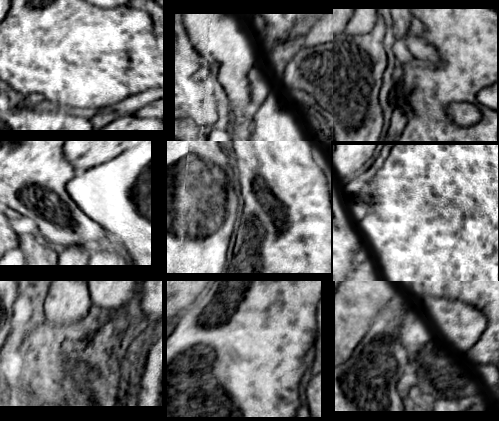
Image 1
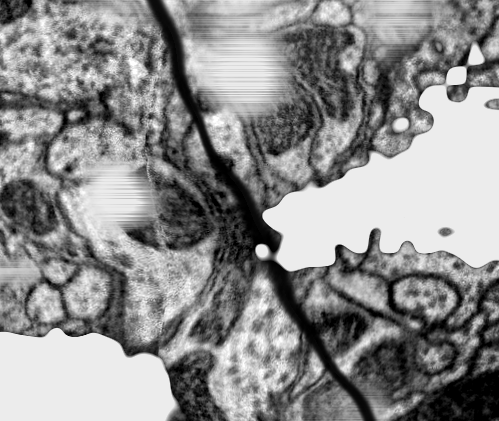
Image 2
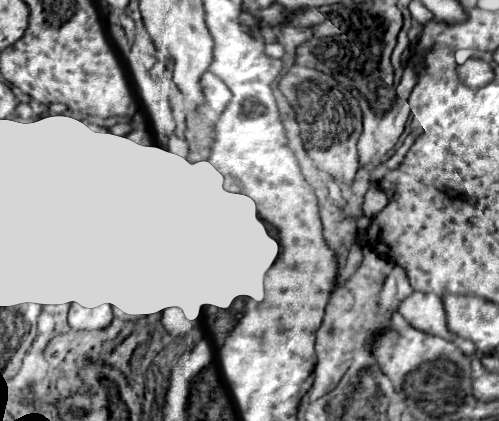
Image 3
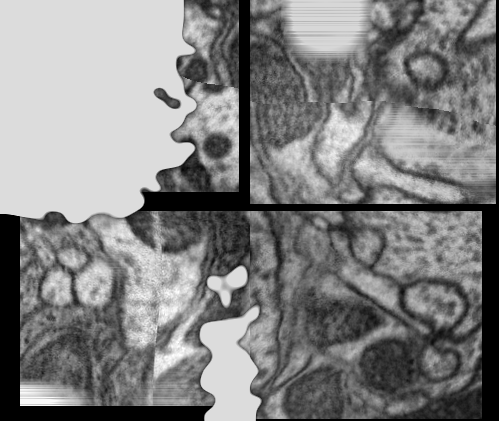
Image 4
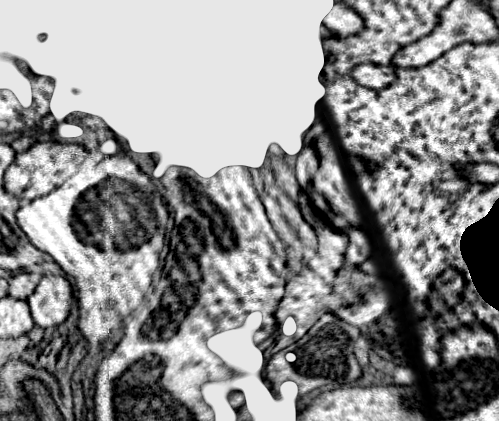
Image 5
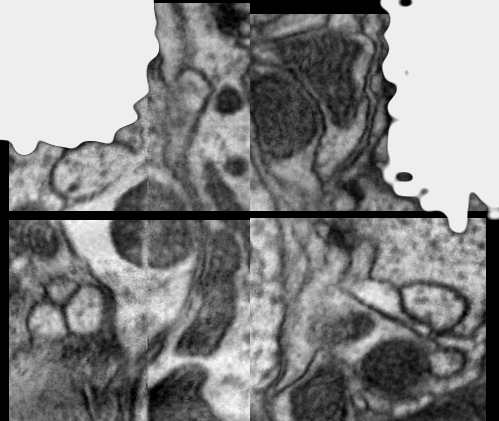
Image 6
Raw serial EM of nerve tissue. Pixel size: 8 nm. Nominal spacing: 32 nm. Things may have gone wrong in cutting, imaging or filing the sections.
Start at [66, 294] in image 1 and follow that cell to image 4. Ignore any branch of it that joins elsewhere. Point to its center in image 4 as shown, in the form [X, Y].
[57, 287]

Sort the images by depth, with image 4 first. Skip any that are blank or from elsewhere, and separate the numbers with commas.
4, 2, 6, 5, 3, 1

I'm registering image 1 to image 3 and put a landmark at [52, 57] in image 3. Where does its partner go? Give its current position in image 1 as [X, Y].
[33, 42]

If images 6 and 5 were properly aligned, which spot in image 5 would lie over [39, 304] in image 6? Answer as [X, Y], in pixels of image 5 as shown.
[1, 296]

